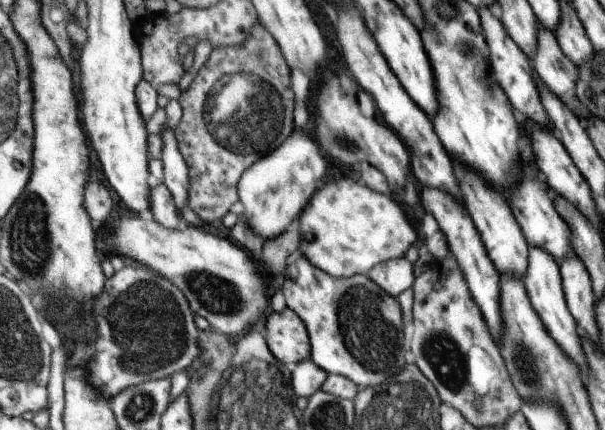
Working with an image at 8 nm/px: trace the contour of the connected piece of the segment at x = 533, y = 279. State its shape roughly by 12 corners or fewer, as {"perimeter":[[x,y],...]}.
{"perimeter":[[528,246],[522,275],[549,335],[586,376],[583,346],[567,309],[557,261]]}

